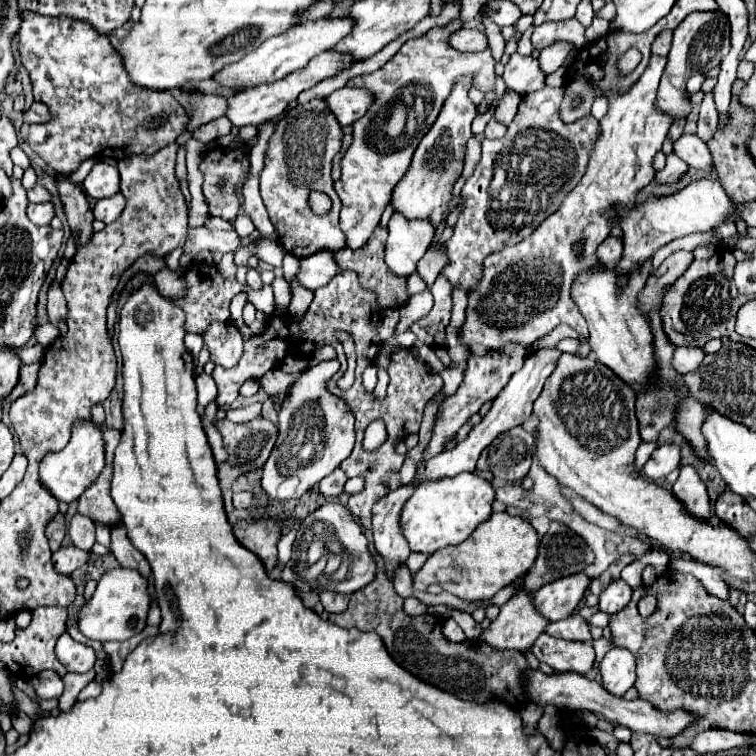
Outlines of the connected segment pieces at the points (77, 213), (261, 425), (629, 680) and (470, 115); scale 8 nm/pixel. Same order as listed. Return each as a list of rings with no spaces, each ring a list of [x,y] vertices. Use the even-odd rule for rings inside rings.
[[[59,175],[59,195],[67,213],[69,227],[77,235],[77,245],[83,247],[91,241],[93,231],[93,211],[87,203],[87,197],[81,185],[75,185],[67,179],[67,175]]]
[[[219,419],[215,427],[223,435],[223,447],[229,453],[227,461],[241,473],[261,469],[277,439],[277,427],[267,419],[253,419],[249,423]]]
[[[613,645],[599,663],[599,671],[603,687],[613,695],[623,697],[623,693],[635,683],[635,655],[631,655],[625,647]]]
[[[463,77],[455,83],[435,125],[429,129],[429,133],[421,139],[419,147],[415,149],[411,167],[407,169],[407,175],[403,175],[403,179],[397,183],[389,203],[393,211],[399,211],[403,217],[427,219],[435,229],[449,211],[449,203],[453,199],[451,195],[453,185],[463,171],[463,155],[465,143],[471,137],[471,121],[477,117],[477,107],[467,97],[469,89],[471,89],[469,77]]]

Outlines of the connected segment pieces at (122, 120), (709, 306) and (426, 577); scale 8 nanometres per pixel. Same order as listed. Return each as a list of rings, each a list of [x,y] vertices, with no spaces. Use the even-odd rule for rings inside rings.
[[[23,11],[23,23],[17,33],[19,51],[23,67],[29,71],[33,81],[35,101],[49,107],[51,119],[39,125],[23,125],[23,141],[55,171],[73,173],[77,167],[95,155],[99,157],[127,157],[129,155],[155,155],[165,145],[173,143],[187,129],[187,113],[159,111],[159,91],[147,91],[145,87],[135,87],[127,69],[123,67],[121,55],[111,45],[109,37],[97,35],[89,23],[73,21],[65,15],[59,19],[35,15],[33,11]]]
[[[719,251],[705,263],[695,259],[689,269],[673,283],[671,291],[663,299],[663,329],[673,345],[703,347],[715,337],[729,337],[741,341],[735,331],[735,313],[747,299],[735,291],[733,275],[719,275]]]
[[[507,511],[493,513],[491,519],[477,527],[477,531],[463,543],[433,553],[425,565],[413,573],[413,589],[425,591],[429,585],[437,583],[461,599],[489,601],[501,587],[513,583],[517,577],[529,571],[531,563],[535,563],[537,547],[537,531],[527,519],[509,515]]]

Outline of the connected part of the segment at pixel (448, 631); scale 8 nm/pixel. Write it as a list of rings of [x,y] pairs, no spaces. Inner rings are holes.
[[[445,621],[445,625],[443,625],[443,635],[449,639],[449,641],[455,641],[455,643],[461,643],[461,641],[465,641],[467,637],[465,637],[465,633],[463,633],[463,629],[455,623],[455,621]]]

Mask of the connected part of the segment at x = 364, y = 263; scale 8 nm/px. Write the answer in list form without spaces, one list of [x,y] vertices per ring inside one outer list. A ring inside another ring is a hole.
[[[377,227],[365,247],[361,249],[343,247],[335,251],[335,259],[341,269],[357,271],[363,287],[373,289],[377,295],[389,295],[385,297],[385,307],[393,307],[399,303],[397,297],[393,295],[407,295],[407,287],[405,279],[393,275],[383,261],[385,239],[387,239],[387,229]]]

